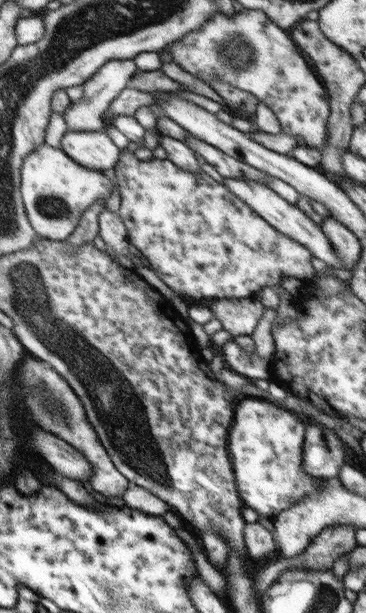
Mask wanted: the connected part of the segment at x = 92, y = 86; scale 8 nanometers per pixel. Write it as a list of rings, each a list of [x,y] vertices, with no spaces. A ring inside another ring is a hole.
[[[113,59],[110,62],[106,62],[96,74],[92,75],[83,84],[83,99],[80,102],[72,103],[62,114],[64,116],[65,124],[69,131],[101,131],[104,129],[104,122],[102,115],[112,101],[122,92],[122,89],[126,88],[129,84],[129,80],[132,76],[138,72],[134,60],[117,60]]]

